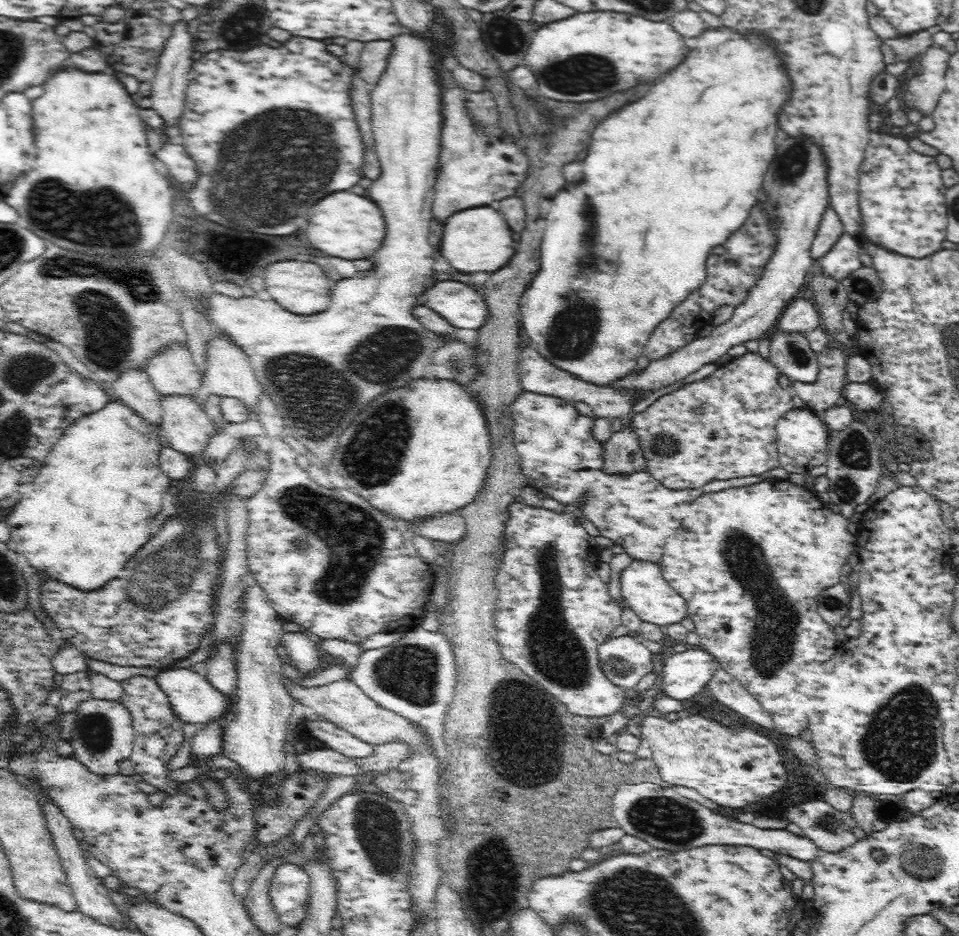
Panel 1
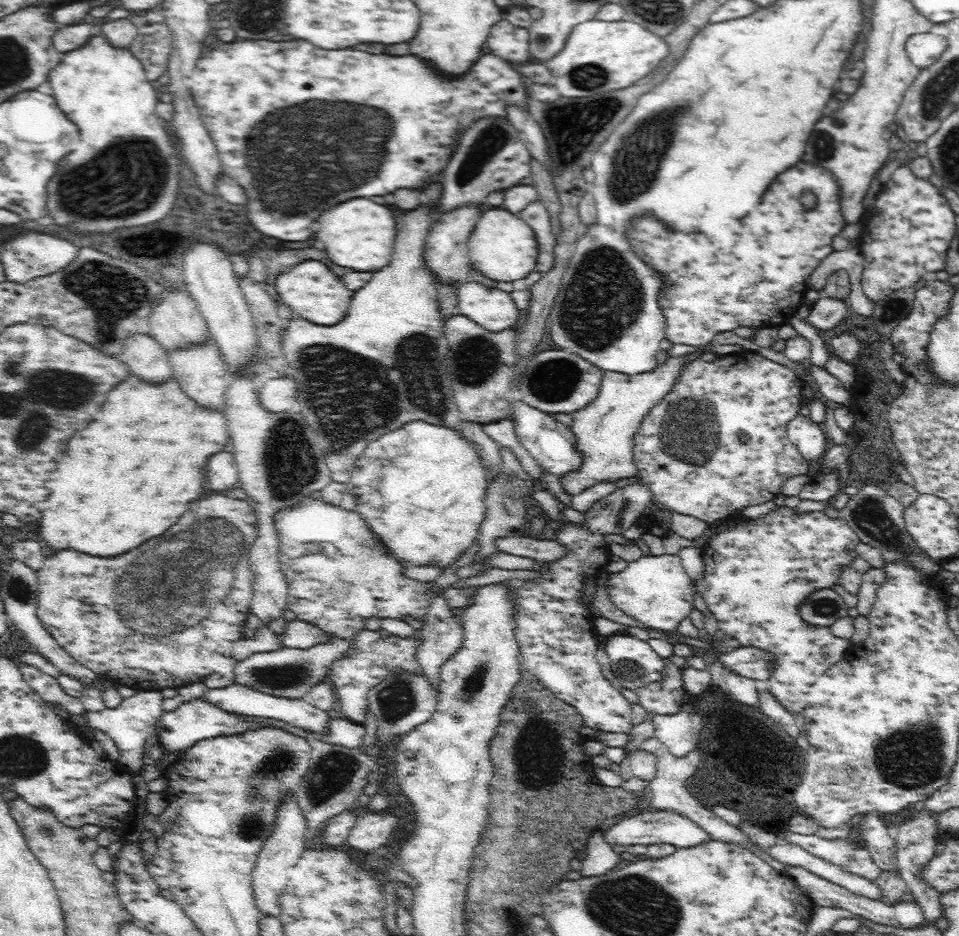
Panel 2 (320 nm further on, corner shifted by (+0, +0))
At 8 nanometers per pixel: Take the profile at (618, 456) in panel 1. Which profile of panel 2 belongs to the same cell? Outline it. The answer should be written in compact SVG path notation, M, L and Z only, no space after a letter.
M636 484L636 486L626 486L626 488L618 488L614 494L610 494L608 498L602 498L600 502L596 502L594 506L590 506L590 510L586 512L586 520L588 520L588 528L576 528L570 524L560 526L558 534L556 534L556 542L564 544L568 548L568 555L562 556L560 560L552 560L552 564L548 564L548 572L540 572L544 582L526 582L526 580L516 580L514 584L514 592L516 592L516 602L518 606L515 608L515 638L519 644L519 661L522 668L534 674L546 690L549 690L564 701L569 706L572 706L577 714L584 720L585 727L593 729L594 731L616 732L633 734L634 724L633 714L630 708L630 703L618 691L613 683L610 683L604 674L602 668L596 658L596 650L600 647L598 645L599 636L596 634L593 625L593 618L590 617L588 609L582 605L580 599L580 588L582 588L582 578L584 574L589 576L596 576L600 570L600 564L604 562L604 558L600 560L600 548L604 550L606 540L604 534L620 534L632 527L642 514L645 508L652 504L652 493L649 488Z

